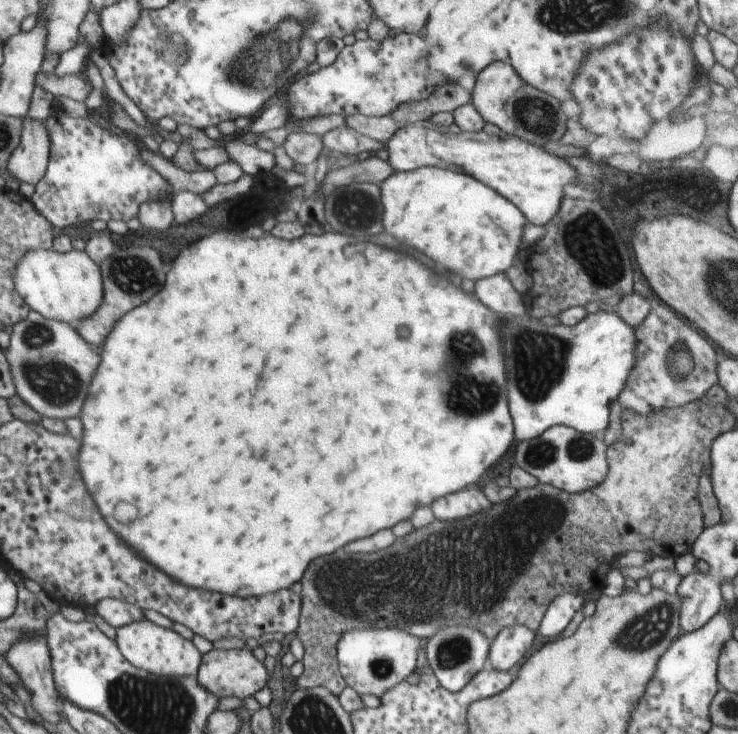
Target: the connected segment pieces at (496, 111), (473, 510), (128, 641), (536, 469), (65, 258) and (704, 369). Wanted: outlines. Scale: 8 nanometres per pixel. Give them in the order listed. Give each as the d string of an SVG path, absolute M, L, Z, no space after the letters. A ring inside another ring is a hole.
M496 60L477 74L472 98L474 108L485 122L498 126L501 132L510 136L521 137L522 140L540 147L557 143L564 136L566 116L558 104L557 97L526 84L521 74L508 61Z
M478 486L463 488L453 495L438 499L436 503L432 503L429 507L432 509L435 520L441 520L442 522L462 520L462 518L468 518L472 514L480 514L480 512L490 510L492 503L482 491Z
M147 619L136 620L132 624L119 628L117 641L121 645L122 652L125 652L126 658L134 666L143 668L152 674L171 677L196 677L200 660L204 660L204 657L200 656L200 652L196 650L192 640L184 638L173 628L159 626Z
M562 425L549 428L544 435L520 442L514 460L522 470L535 476L540 483L569 493L580 493L605 482L606 474L609 474L607 454L606 444L600 438Z
M52 249L30 252L18 268L17 286L18 292L33 310L40 311L55 321L70 323L77 329L106 302L105 273L86 250L55 252Z
M657 300L636 330L639 363L629 379L629 386L619 397L623 410L650 414L662 408L684 406L700 400L719 382L713 344L666 303Z

